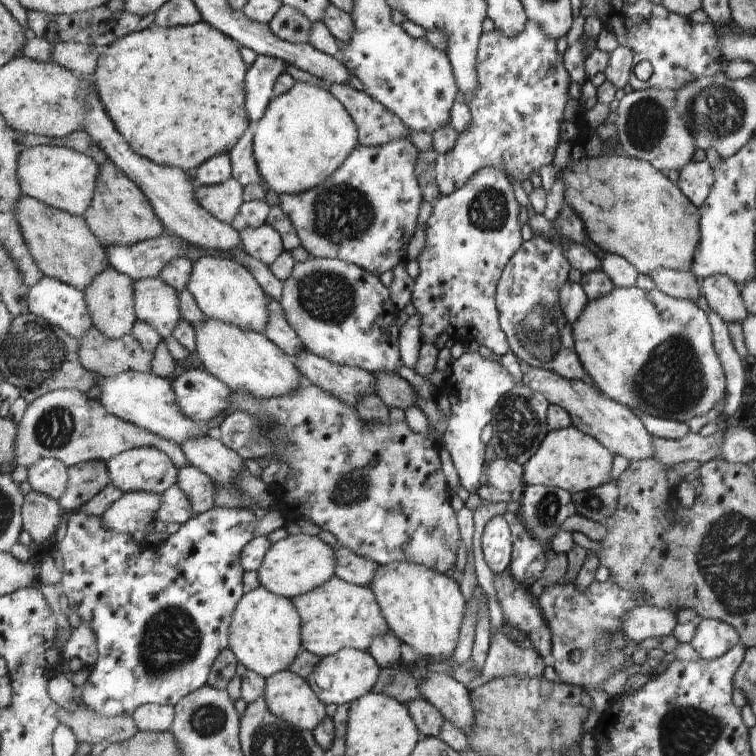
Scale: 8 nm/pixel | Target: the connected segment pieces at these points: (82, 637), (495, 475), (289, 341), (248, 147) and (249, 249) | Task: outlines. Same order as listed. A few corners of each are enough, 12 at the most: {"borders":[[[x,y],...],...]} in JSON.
{"borders":[[[82,622],[69,638],[64,657],[94,668],[99,659],[96,631]],[[496,457],[485,470],[488,485],[512,492],[524,484],[523,468]],[[269,297],[263,334],[291,358],[304,350],[282,305]],[[247,132],[230,151],[231,178],[244,187],[262,183]],[[270,225],[243,230],[242,248],[272,265],[282,252],[280,234]]]}

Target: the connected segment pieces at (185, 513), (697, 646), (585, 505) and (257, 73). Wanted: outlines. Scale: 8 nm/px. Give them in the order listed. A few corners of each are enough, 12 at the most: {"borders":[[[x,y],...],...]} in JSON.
{"borders":[[[177,484],[162,494],[155,521],[183,525],[196,516]],[[702,619],[691,645],[716,660],[739,642],[729,623]],[[615,481],[574,493],[579,515],[604,525],[617,509]],[[258,55],[246,77],[251,122],[264,116],[272,86],[285,72],[282,59]]]}

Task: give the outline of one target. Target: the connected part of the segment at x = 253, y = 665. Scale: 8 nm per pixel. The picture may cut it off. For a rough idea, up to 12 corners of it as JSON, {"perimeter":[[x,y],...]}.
{"perimeter":[[260,585],[238,601],[228,642],[268,678],[302,652],[293,601]]}

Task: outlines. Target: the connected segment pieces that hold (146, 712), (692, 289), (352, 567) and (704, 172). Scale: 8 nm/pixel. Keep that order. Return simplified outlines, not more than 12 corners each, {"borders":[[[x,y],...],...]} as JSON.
{"borders":[[[146,703],[131,714],[138,731],[166,732],[172,705]],[[656,269],[649,274],[658,290],[696,302],[700,281],[691,270]],[[336,548],[336,576],[368,587],[379,564]],[[708,161],[689,162],[677,185],[701,207],[715,183]]]}

